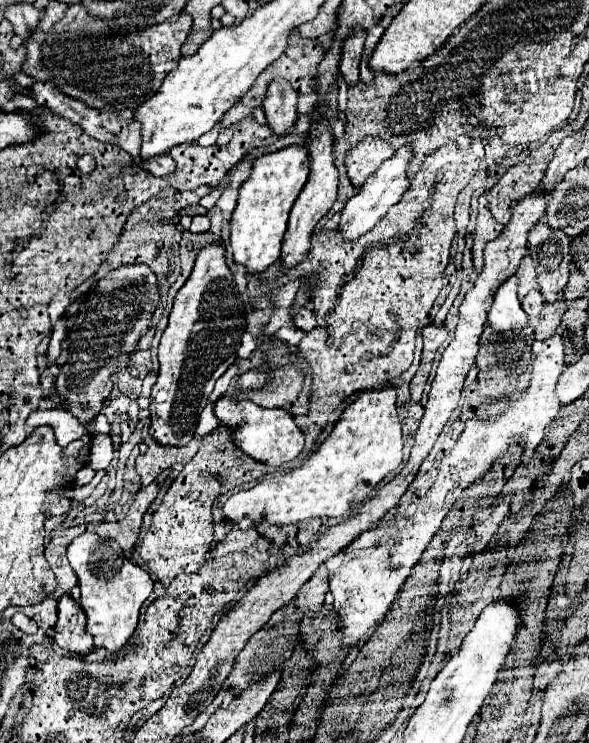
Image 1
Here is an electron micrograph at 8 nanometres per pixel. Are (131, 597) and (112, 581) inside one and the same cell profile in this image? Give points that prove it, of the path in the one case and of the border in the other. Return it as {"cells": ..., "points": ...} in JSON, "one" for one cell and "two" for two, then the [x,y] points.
{"cells":"one","points":[[121,590]]}

